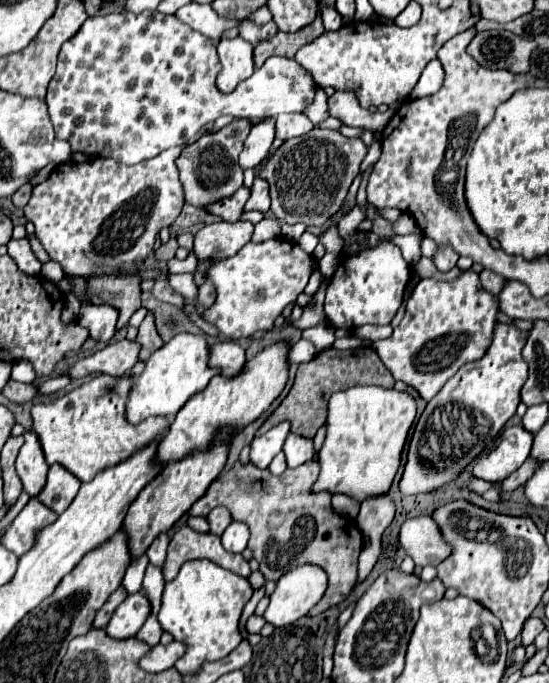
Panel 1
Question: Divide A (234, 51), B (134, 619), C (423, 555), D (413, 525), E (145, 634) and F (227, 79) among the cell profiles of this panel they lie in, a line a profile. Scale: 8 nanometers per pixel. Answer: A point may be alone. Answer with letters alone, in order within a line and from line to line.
A F
B
C D
E

